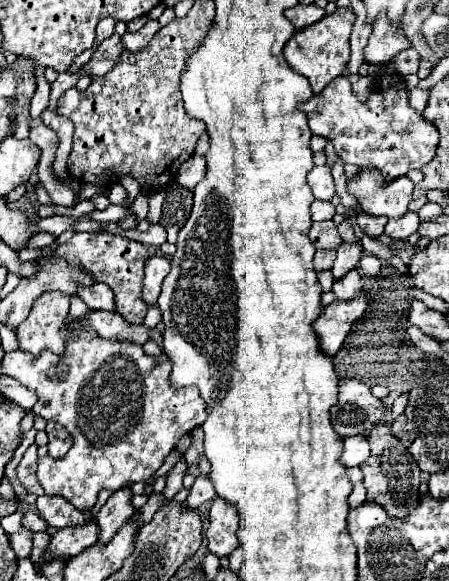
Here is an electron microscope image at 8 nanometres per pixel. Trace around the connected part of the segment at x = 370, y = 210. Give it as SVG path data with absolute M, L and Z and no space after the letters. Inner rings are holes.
M363 170L355 180L347 182L347 190L357 198L359 208L369 216L403 218L413 194L413 182L403 176L383 188L383 178L375 170Z

